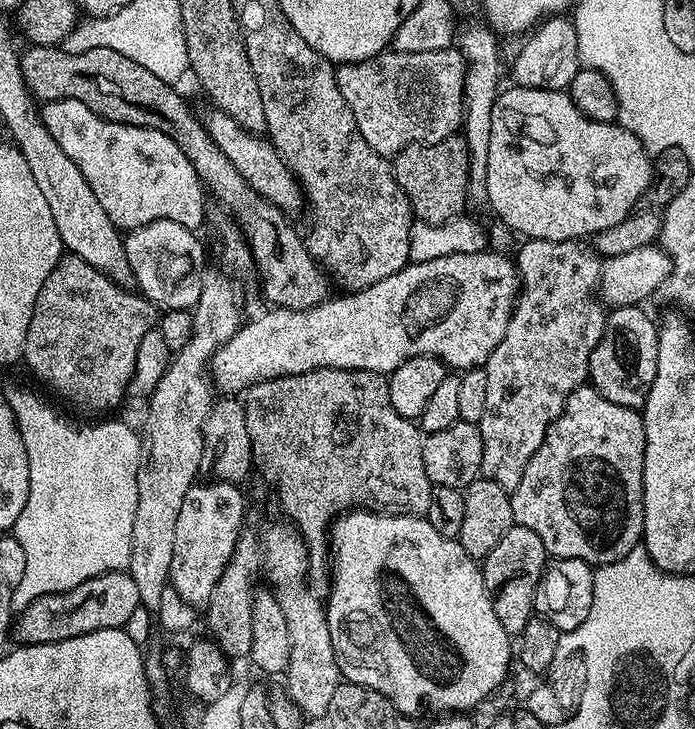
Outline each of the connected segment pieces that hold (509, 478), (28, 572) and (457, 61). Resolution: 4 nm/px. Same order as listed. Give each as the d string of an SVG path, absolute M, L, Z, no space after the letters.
M583 239L578 240L529 240L523 241L524 245L520 248L520 253L514 256L516 271L520 278L520 291L516 298L516 307L512 310L512 317L506 328L506 334L502 336L502 342L494 346L486 365L486 414L482 414L479 422L479 430L482 434L482 466L480 467L480 476L490 482L498 482L502 490L513 492L518 490L518 482L522 482L522 474L526 470L526 462L534 458L534 450L542 446L542 438L546 438L546 430L562 414L564 401L575 388L585 387L588 380L588 367L590 366L590 354L594 346L604 333L604 327L608 321L608 312L598 295L600 287L600 274L602 271L602 257L591 243Z
M26 388L3 389L2 394L16 419L30 470L30 494L14 529L26 558L24 577L18 582L12 599L13 609L19 610L48 594L74 590L74 586L82 586L82 582L95 576L127 569L134 534L134 510L138 510L142 436L120 420L79 428Z
M455 47L442 50L426 50L426 54L406 54L395 50L385 50L379 56L371 56L357 64L341 64L336 68L338 90L358 122L358 130L366 142L385 158L395 157L411 144L437 144L457 135L464 122L464 75L468 65L464 56Z

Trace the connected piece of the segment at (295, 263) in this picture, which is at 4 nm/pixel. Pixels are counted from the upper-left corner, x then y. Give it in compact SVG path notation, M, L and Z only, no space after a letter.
M38 44L23 49L20 70L26 86L37 101L73 100L82 102L104 120L119 124L162 130L190 158L200 183L229 212L231 219L248 239L252 251L255 275L260 275L260 288L269 305L290 310L306 310L329 299L330 277L317 264L304 245L304 236L296 233L287 213L274 206L262 194L254 191L234 170L234 162L218 150L203 121L179 96L177 89L145 67L118 54L115 50L94 49L82 54L70 54L60 46Z

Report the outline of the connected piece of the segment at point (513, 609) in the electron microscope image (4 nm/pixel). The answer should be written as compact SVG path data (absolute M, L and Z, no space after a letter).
M514 523L499 539L494 550L482 560L484 585L492 599L494 615L498 622L502 622L502 630L506 630L510 638L519 637L520 632L526 630L526 622L532 620L538 582L549 559L546 546L542 546L542 538L527 526Z

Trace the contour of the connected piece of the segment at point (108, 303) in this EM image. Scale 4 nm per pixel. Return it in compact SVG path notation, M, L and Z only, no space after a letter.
M71 254L61 256L58 266L50 270L50 278L42 282L42 290L38 294L38 302L34 302L34 314L30 318L30 330L26 330L26 346L22 357L23 363L28 363L28 368L45 384L48 388L53 388L60 396L65 396L72 404L85 404L88 408L97 408L104 412L107 408L116 408L120 404L120 399L125 399L128 391L128 383L134 374L134 362L138 356L138 342L142 342L142 337L157 323L158 308L140 294L139 291L129 290L123 284L116 284L106 274L94 270L90 262L82 262L82 258Z

